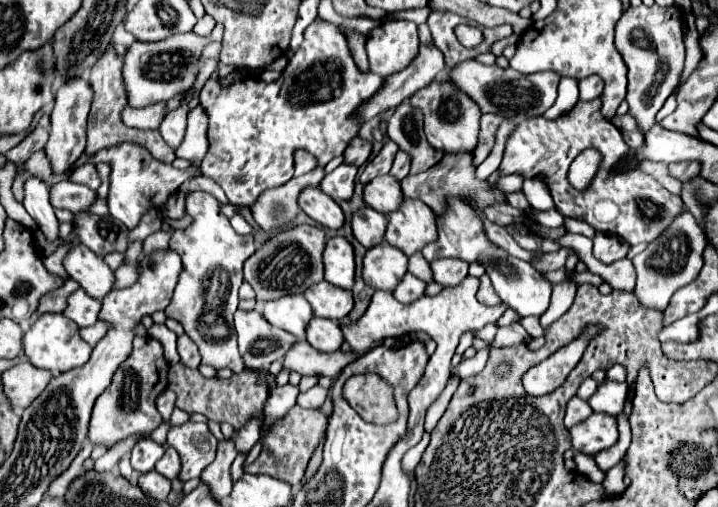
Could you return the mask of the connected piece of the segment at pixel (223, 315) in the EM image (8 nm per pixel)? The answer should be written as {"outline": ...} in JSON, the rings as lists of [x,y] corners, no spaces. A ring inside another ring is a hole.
{"outline":[[[191,192],[187,196],[187,214],[191,214],[195,222],[185,230],[177,230],[169,244],[181,254],[183,272],[165,316],[177,320],[185,334],[199,346],[203,364],[213,366],[215,370],[229,368],[241,372],[245,364],[237,350],[233,314],[239,304],[237,290],[243,284],[241,266],[255,252],[253,236],[239,236],[231,228],[229,218],[221,212],[221,202],[209,192]],[[225,326],[227,334],[223,332]]]}

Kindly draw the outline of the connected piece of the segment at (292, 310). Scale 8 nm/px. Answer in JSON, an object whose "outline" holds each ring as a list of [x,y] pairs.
{"outline":[[[289,294],[285,298],[265,302],[261,306],[261,314],[271,326],[287,330],[299,340],[305,340],[305,326],[313,316],[311,306],[303,294]]]}

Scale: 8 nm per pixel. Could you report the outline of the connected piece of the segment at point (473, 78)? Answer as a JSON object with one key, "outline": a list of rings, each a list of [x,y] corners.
{"outline":[[[475,60],[461,62],[461,66],[453,68],[449,76],[465,94],[469,94],[481,110],[501,114],[503,118],[537,118],[543,116],[545,110],[549,110],[555,104],[557,98],[557,86],[561,76],[553,72],[541,72],[541,74],[519,74],[511,68],[499,68],[499,66],[483,66]]]}

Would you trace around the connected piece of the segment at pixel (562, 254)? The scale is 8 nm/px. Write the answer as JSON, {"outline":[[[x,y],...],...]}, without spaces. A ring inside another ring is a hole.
{"outline":[[[562,247],[558,252],[553,254],[543,254],[539,260],[533,262],[533,266],[539,270],[539,272],[549,272],[549,270],[559,270],[565,266],[565,260],[571,252],[576,252],[573,249]]]}

